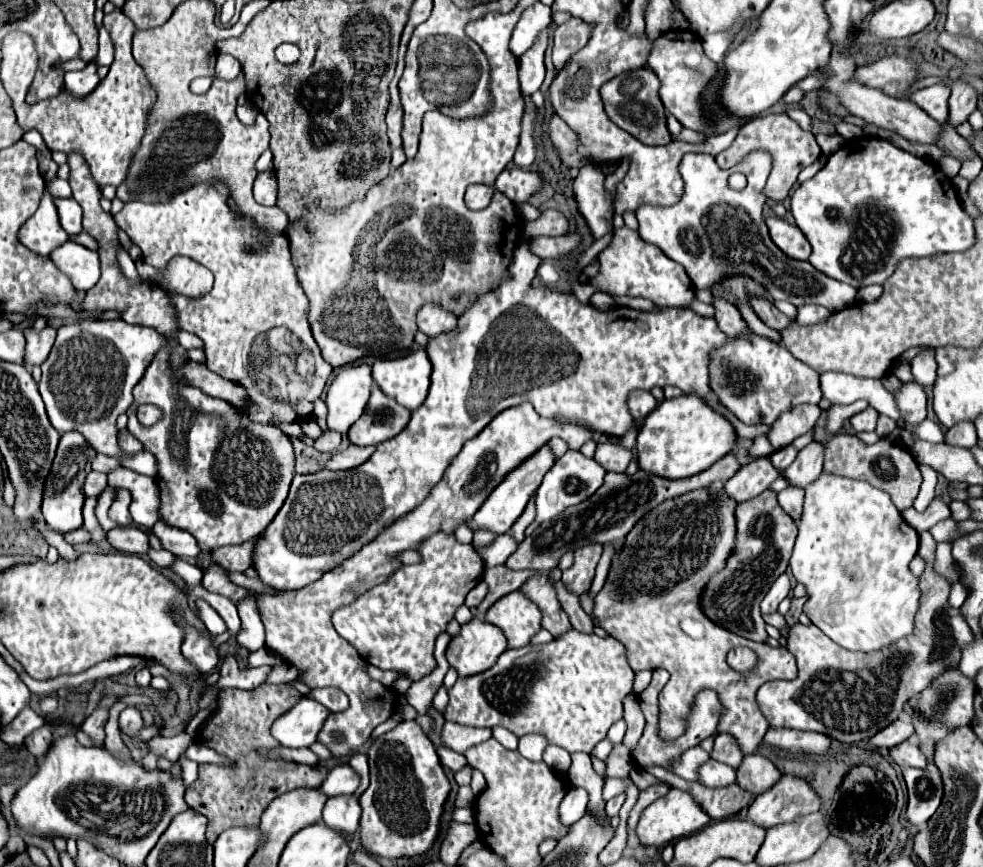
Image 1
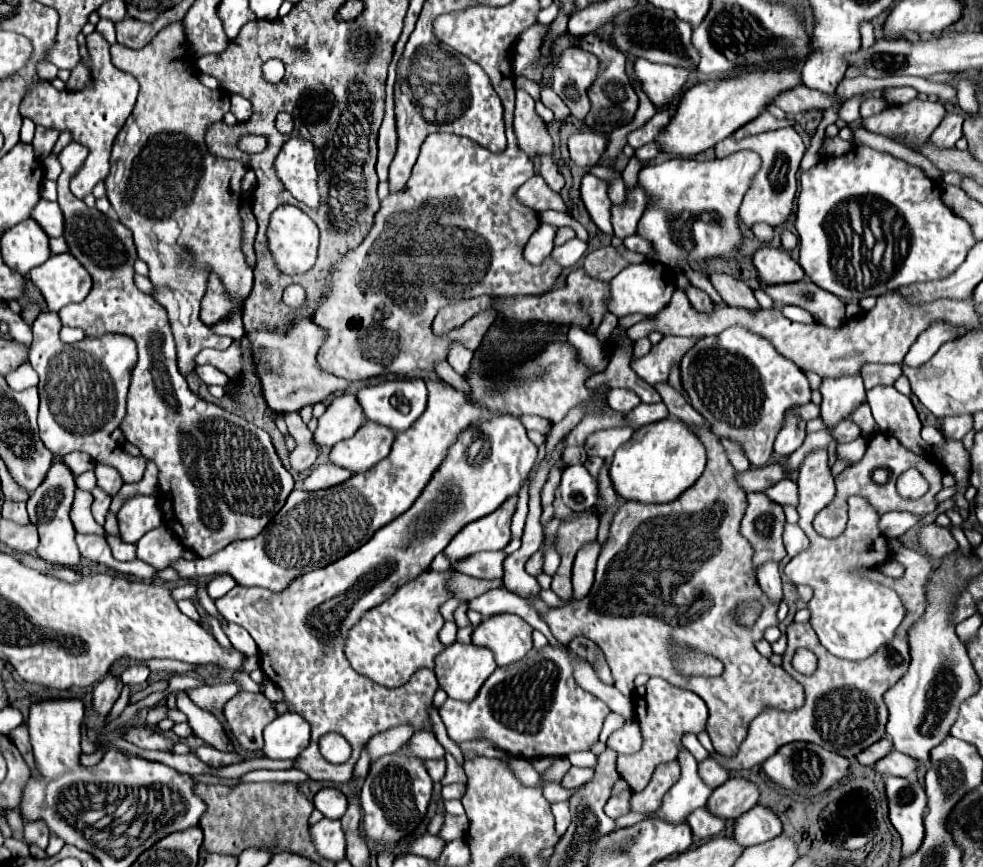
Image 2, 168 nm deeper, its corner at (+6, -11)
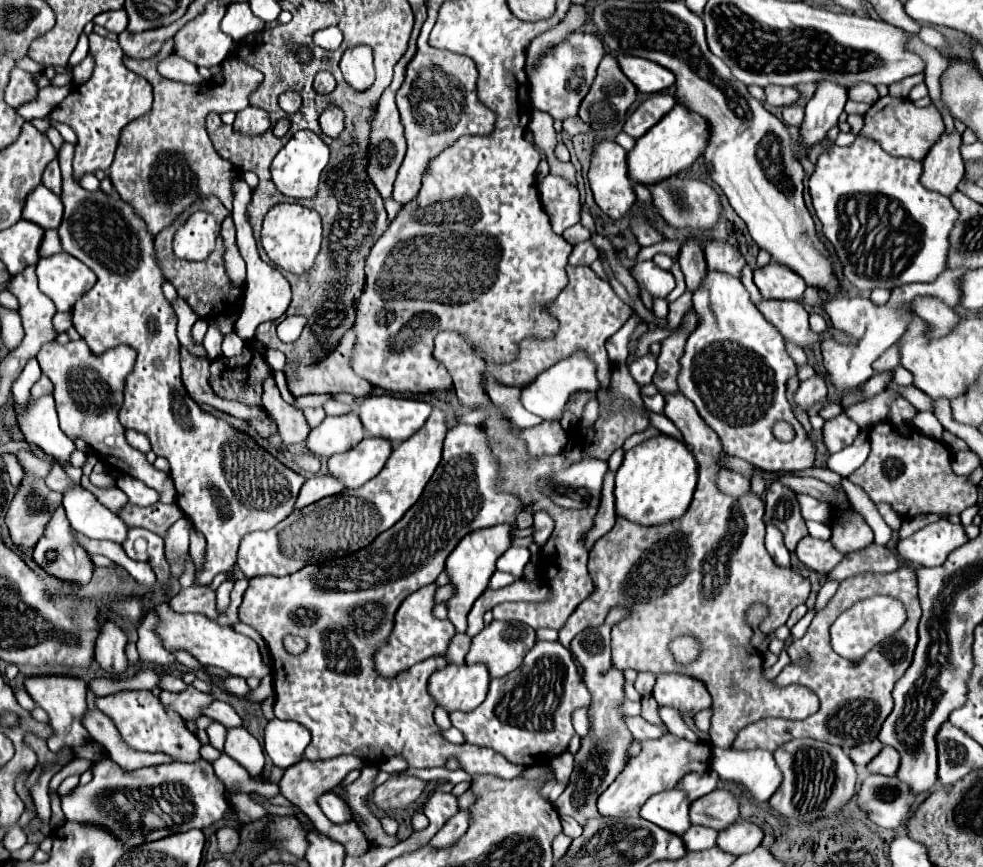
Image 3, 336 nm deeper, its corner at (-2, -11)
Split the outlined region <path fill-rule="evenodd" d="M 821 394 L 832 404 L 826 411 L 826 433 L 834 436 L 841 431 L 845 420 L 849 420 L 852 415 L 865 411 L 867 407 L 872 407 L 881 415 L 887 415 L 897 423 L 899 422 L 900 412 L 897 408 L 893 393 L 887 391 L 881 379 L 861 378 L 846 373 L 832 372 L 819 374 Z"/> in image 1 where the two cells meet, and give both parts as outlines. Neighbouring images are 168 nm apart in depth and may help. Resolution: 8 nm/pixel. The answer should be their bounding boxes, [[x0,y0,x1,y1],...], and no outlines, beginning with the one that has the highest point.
[[819,372,900,423],[826,400,869,436]]

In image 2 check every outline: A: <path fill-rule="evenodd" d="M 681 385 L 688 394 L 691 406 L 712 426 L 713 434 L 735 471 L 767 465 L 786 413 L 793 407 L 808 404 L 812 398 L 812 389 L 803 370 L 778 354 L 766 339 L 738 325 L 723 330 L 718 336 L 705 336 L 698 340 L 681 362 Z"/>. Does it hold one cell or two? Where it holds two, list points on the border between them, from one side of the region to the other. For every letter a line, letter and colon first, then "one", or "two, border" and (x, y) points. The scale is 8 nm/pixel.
A: two, border (715, 435), (727, 436), (734, 440), (743, 449), (745, 456), (752, 465)

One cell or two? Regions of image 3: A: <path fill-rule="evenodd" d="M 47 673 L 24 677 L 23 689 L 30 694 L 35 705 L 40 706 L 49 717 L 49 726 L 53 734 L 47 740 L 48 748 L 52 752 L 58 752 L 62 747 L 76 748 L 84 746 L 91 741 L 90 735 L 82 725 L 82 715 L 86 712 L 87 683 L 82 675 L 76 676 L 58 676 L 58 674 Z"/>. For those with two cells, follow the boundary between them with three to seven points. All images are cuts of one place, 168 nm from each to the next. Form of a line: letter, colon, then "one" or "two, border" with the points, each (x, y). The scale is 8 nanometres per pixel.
A: one

